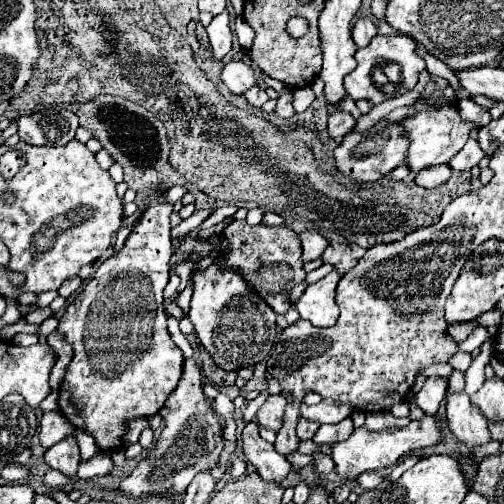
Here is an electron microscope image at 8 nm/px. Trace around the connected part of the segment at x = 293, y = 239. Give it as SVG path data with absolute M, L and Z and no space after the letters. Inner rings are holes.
M232 221L224 229L224 239L230 245L226 257L222 257L220 265L234 267L242 273L244 281L274 309L274 313L284 315L290 309L290 291L294 285L304 281L306 271L302 267L302 243L300 237L286 225L280 227L264 227L264 225L248 225L246 221Z

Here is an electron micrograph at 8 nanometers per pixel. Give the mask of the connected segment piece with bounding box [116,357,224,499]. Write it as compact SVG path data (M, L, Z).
M194 357L184 361L184 373L178 387L170 393L164 407L160 409L162 419L166 421L162 435L154 449L148 451L148 457L138 463L138 467L118 485L116 493L126 497L148 497L156 493L182 495L196 473L210 471L224 449L222 425L210 407L212 403L202 393L200 367Z

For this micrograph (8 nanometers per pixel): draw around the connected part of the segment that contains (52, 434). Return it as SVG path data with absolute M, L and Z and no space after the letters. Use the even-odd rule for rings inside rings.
M48 411L40 419L40 445L44 449L56 445L58 441L70 437L74 433L74 427L62 417L60 411Z

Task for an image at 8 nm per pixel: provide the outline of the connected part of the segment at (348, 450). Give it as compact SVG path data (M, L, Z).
M426 415L420 421L410 421L408 427L404 429L386 429L380 433L368 431L364 427L354 429L354 433L350 435L350 439L342 441L342 443L334 443L332 445L332 459L336 463L336 473L348 481L356 481L358 475L366 473L366 471L376 471L376 469L384 469L384 467L392 467L398 463L400 457L408 455L414 449L420 447L430 447L434 443L438 443L440 439L440 429L438 429L438 419L432 415Z

